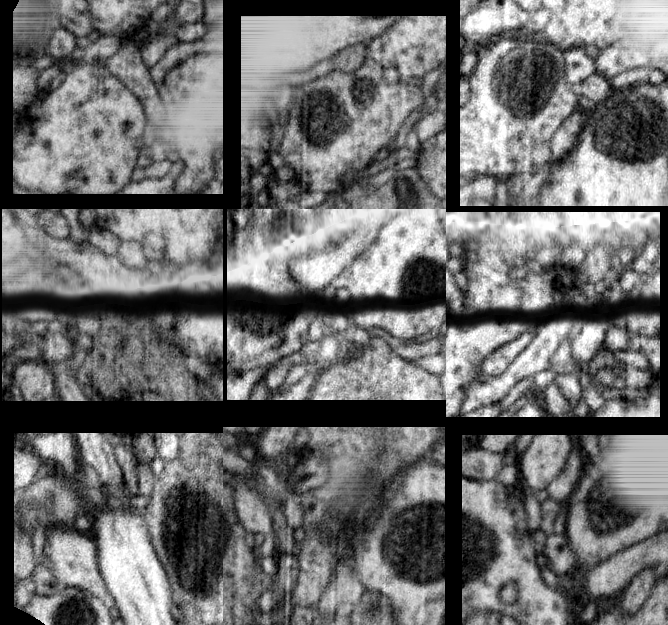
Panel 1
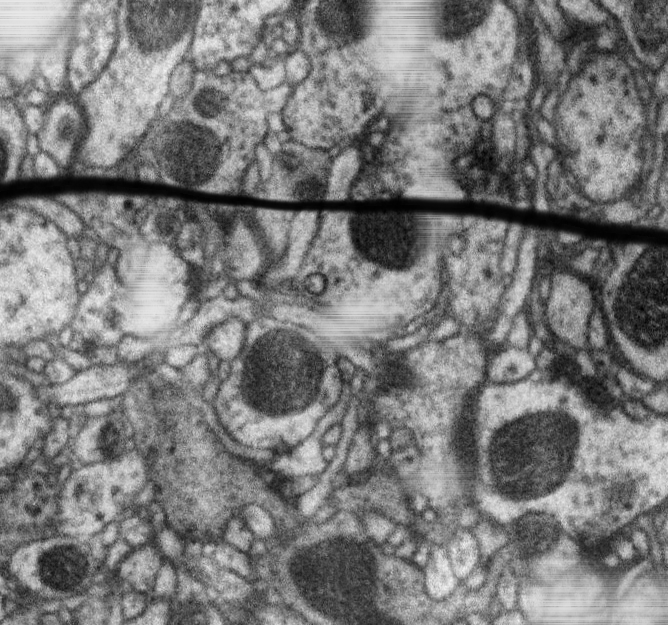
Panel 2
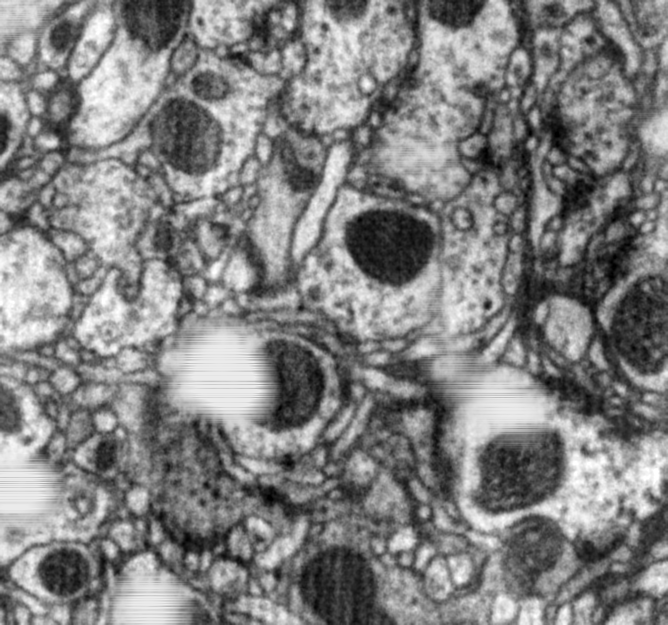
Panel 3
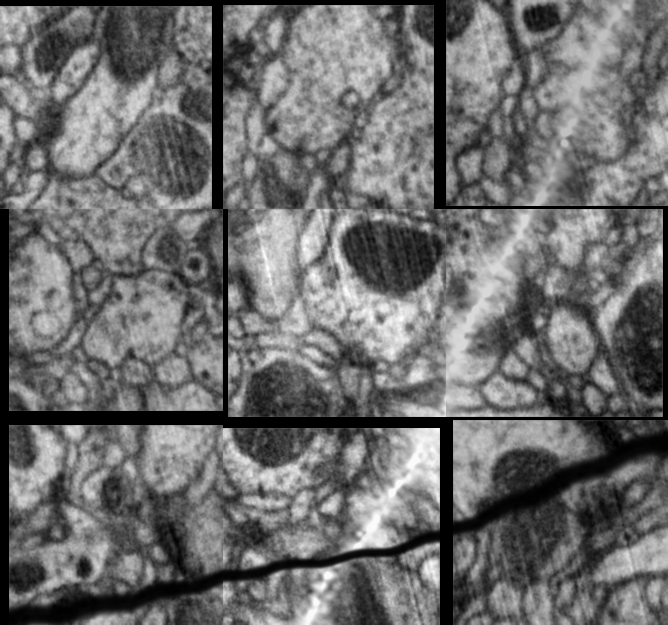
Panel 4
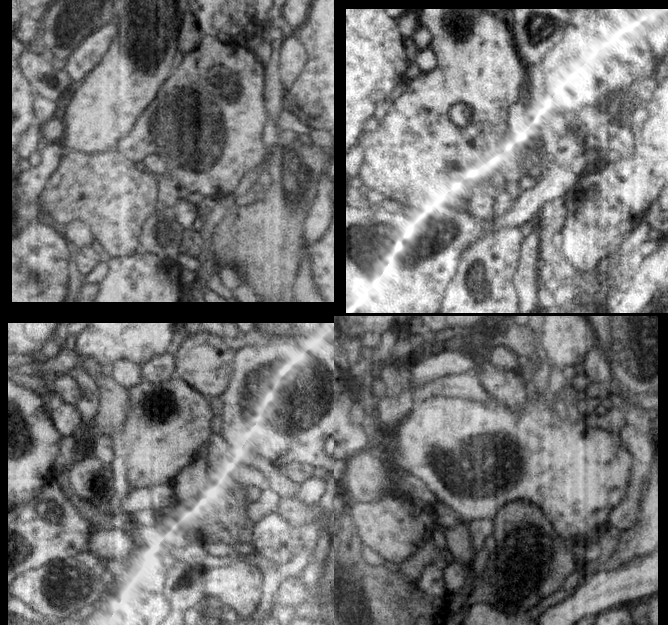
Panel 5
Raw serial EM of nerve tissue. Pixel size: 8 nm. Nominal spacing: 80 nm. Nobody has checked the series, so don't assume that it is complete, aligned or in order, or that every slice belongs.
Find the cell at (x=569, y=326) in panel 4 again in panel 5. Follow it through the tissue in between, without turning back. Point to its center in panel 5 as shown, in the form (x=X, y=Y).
(x=566, y=338)

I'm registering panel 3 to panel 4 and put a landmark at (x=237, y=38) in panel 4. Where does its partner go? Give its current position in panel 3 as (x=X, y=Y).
(x=252, y=20)

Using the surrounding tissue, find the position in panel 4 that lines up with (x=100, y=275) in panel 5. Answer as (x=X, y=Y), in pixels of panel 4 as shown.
(x=102, y=291)

